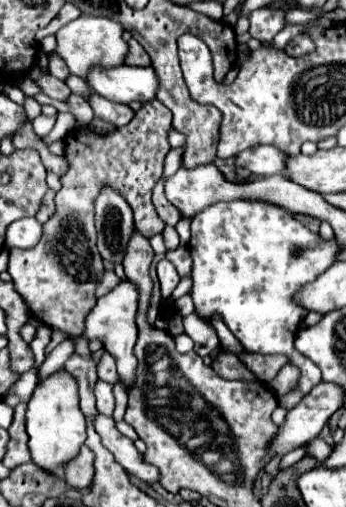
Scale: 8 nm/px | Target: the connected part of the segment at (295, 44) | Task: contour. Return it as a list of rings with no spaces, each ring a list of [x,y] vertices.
[[[307,33],[297,35],[297,39],[291,39],[285,47],[285,53],[293,55],[293,57],[301,57],[301,55],[311,53],[311,51],[313,51],[313,39]]]

